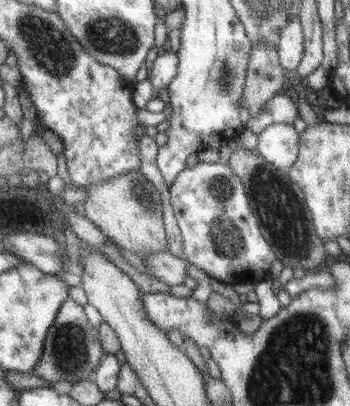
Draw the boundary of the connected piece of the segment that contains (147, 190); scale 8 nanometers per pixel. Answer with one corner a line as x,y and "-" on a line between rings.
139,169
101,183
94,183
84,189
86,201
80,206
79,212
89,218
121,249
131,251
140,258
154,252
169,251
167,235
163,229
160,191

